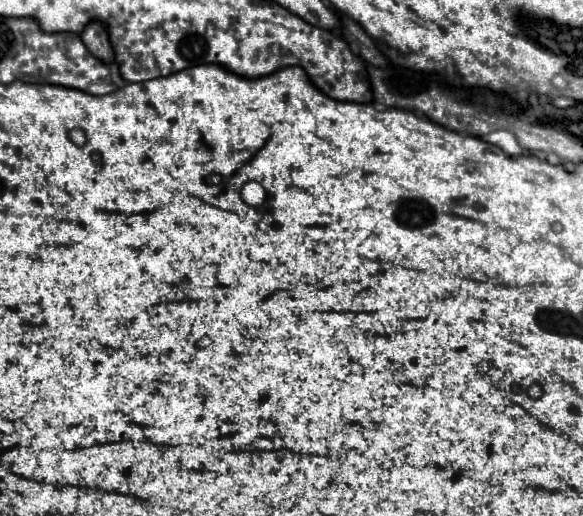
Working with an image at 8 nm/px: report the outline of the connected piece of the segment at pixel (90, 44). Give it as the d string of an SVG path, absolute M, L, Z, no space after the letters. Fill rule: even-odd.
M90 22L86 26L86 30L82 32L82 42L90 50L90 54L94 54L98 60L102 60L106 64L110 64L114 60L114 50L108 42L108 34L104 32L102 24Z

